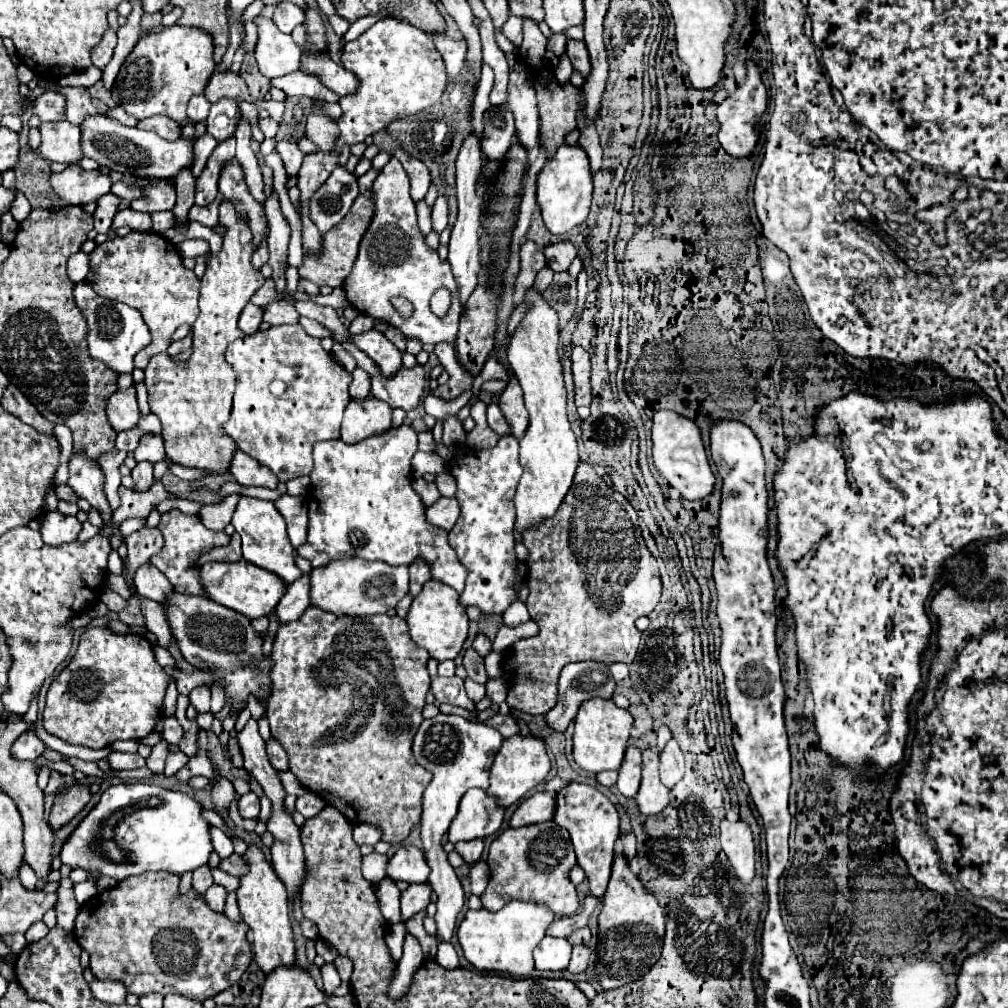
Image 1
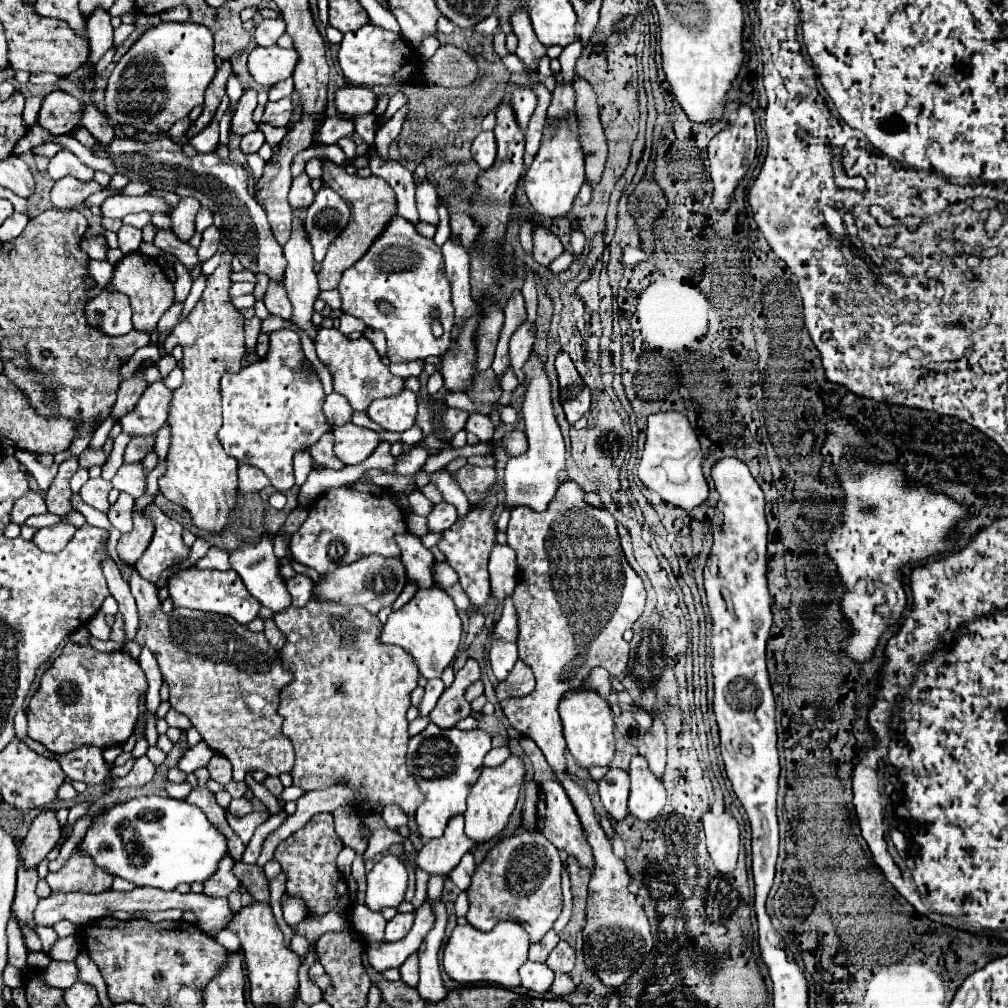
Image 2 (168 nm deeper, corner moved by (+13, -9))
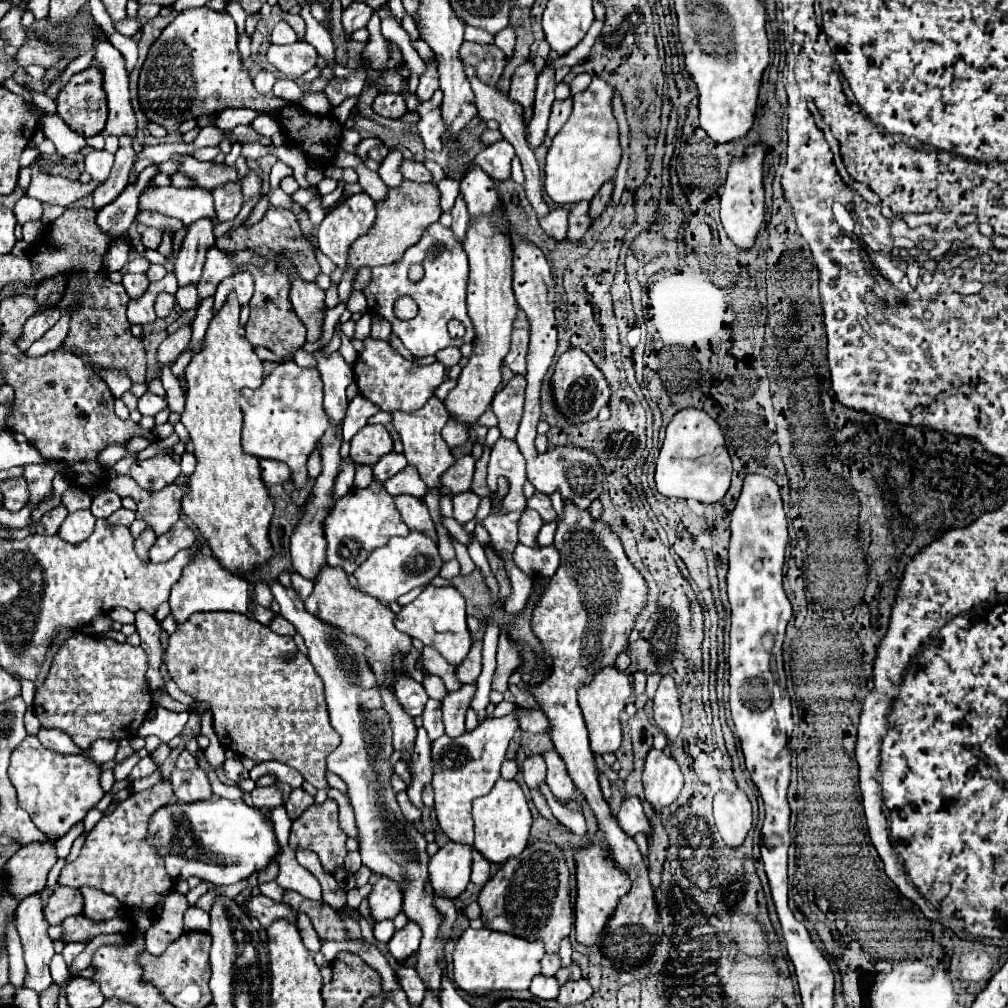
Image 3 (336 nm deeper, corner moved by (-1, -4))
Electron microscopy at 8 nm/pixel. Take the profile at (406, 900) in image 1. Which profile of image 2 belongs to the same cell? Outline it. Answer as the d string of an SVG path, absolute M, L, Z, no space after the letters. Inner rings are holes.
M397 913L397 915L387 923L383 941L385 941L385 943L393 943L393 941L403 939L403 937L409 933L411 925L413 925L413 917L415 917L413 913Z

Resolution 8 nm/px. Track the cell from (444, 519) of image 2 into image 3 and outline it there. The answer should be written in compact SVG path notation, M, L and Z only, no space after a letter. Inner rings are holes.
M471 490L457 494L457 496L453 496L453 518L459 524L465 524L475 518L477 506L479 506L479 496L473 494Z

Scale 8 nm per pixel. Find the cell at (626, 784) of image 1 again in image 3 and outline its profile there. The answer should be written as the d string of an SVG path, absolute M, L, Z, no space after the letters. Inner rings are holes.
M629 796L623 800L619 814L617 814L617 822L625 830L625 834L629 834L629 836L633 836L637 832L643 832L647 836L651 834L651 826L649 826L645 812L643 812L643 804L641 804L639 796Z

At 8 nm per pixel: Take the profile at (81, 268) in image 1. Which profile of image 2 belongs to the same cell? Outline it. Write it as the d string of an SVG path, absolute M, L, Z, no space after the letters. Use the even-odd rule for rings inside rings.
M91 261L89 271L91 271L91 277L97 281L99 287L105 287L113 277L113 265L107 261Z

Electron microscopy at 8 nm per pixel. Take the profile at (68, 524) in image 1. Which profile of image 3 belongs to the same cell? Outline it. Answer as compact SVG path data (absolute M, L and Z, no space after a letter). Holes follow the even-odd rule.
M79 510L65 518L65 522L59 528L59 538L69 544L77 544L83 542L87 536L91 536L93 528L95 528L95 516L89 510Z

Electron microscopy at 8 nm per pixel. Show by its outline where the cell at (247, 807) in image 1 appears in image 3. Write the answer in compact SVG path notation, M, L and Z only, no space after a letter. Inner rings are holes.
M267 786L267 788L255 788L251 792L251 798L253 798L253 806L257 808L277 808L283 804L283 796L281 796L281 790L277 786Z

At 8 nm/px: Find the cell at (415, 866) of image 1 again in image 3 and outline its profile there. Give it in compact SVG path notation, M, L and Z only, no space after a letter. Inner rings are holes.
M381 876L375 886L373 892L369 894L369 908L373 918L385 920L385 918L395 918L401 912L403 906L403 888L399 886L399 882Z

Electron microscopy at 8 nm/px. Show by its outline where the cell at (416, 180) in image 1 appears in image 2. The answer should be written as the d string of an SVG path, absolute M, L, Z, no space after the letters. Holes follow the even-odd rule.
M403 105L375 135L375 145L377 145L377 153L387 157L389 153L389 143L397 139L397 135L401 133L401 127L403 127L403 121L405 121L405 115L409 113L409 107Z

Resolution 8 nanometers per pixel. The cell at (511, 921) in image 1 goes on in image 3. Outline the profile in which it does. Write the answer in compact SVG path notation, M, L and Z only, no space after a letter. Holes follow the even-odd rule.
M467 928L457 940L453 952L453 978L455 984L471 994L487 994L489 990L525 990L535 974L541 972L541 958L545 954L541 940L521 938L507 932L489 928Z

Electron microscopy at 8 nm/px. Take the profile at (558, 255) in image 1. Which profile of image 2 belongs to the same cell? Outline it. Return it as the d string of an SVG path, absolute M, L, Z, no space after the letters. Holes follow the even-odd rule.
M539 225L533 231L533 239L535 239L535 249L533 249L533 259L541 265L549 265L555 257L559 257L563 253L563 245L559 241L557 235L553 235L549 229L545 229L543 225Z

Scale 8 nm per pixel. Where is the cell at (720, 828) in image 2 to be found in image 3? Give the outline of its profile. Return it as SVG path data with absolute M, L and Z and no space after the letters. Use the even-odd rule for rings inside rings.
M735 790L731 794L719 792L713 798L713 816L723 842L729 848L739 848L753 826L747 794L743 790Z

